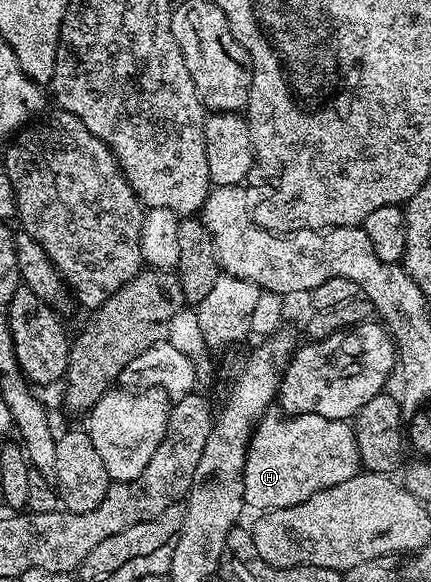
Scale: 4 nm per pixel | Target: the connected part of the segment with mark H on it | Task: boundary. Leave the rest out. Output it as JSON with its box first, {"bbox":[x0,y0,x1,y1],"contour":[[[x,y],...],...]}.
{"bbox":[243,413,360,513],"contour":[[[267,413],[256,423],[255,431],[251,434],[251,443],[247,446],[243,501],[248,508],[256,507],[256,512],[259,513],[285,509],[313,497],[313,493],[321,489],[329,489],[333,485],[341,485],[341,481],[349,481],[360,474],[360,471],[355,429],[350,422],[316,415],[286,416],[282,413]]]}

